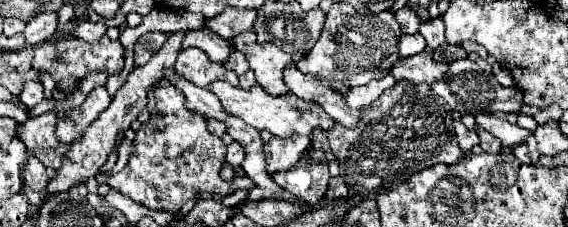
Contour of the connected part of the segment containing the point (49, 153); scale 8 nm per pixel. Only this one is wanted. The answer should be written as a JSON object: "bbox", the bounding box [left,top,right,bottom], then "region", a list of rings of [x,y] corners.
{"bbox":[17,112,69,168],"region":[[[45,112],[41,116],[25,120],[17,128],[17,136],[25,144],[27,152],[49,168],[61,166],[61,154],[65,154],[65,150],[69,148],[57,140],[55,124],[57,116],[53,112]]]}

